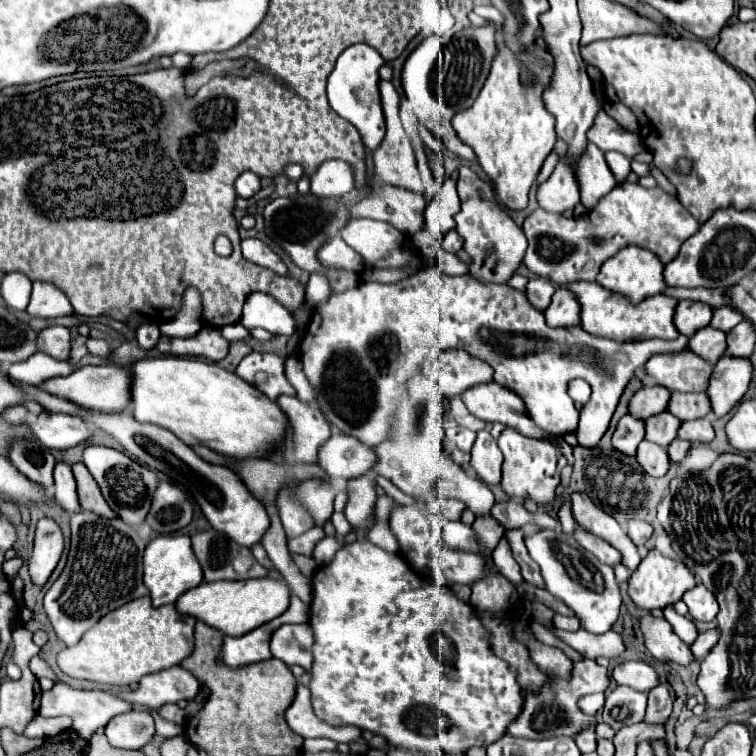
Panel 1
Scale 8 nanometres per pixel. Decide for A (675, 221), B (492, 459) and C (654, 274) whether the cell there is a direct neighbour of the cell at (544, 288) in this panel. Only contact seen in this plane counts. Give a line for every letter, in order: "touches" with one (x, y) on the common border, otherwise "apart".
A: touches (548, 280)
B: apart
C: apart

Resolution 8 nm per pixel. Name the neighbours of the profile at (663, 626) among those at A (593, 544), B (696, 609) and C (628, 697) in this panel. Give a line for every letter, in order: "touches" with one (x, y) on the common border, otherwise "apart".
A: apart
B: apart
C: apart

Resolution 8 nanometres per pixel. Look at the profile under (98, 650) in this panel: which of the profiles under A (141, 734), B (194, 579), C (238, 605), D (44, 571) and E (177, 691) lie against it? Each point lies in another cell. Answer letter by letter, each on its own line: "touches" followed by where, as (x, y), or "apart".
A: apart
B: touches (158, 606)
C: touches (184, 614)
D: apart
E: touches (157, 671)

